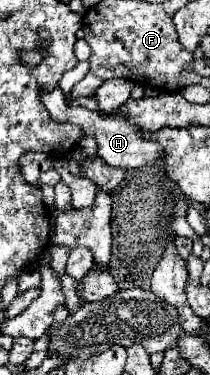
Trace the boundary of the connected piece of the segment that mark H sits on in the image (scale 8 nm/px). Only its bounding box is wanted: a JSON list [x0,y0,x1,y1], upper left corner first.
[40,87,162,169]

